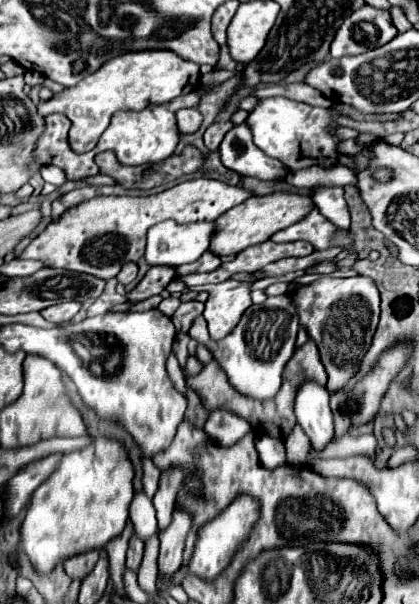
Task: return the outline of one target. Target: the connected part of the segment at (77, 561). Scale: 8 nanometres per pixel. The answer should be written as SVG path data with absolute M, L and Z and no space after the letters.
M87 551L87 553L65 559L63 569L71 579L83 579L89 571L93 571L97 559L99 559L99 551Z

